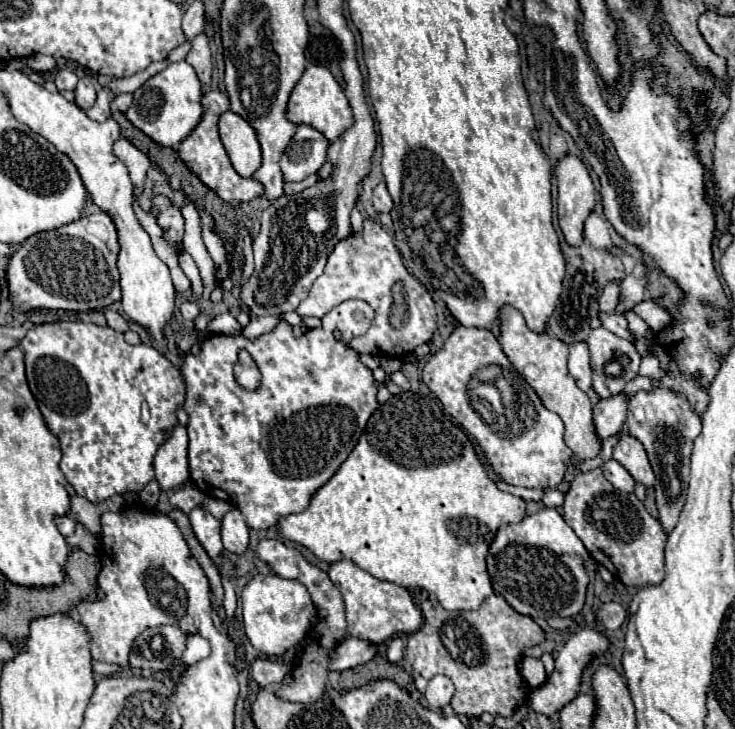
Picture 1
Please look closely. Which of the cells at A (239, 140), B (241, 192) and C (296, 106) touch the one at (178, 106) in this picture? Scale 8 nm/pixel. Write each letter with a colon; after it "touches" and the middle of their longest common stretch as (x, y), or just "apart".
A: apart
B: touches (197, 122)
C: apart

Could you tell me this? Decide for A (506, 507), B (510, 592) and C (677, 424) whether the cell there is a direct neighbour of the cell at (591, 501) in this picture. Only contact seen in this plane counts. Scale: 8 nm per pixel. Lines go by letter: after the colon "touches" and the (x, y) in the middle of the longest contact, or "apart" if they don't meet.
A: apart
B: touches (574, 532)
C: touches (661, 526)

